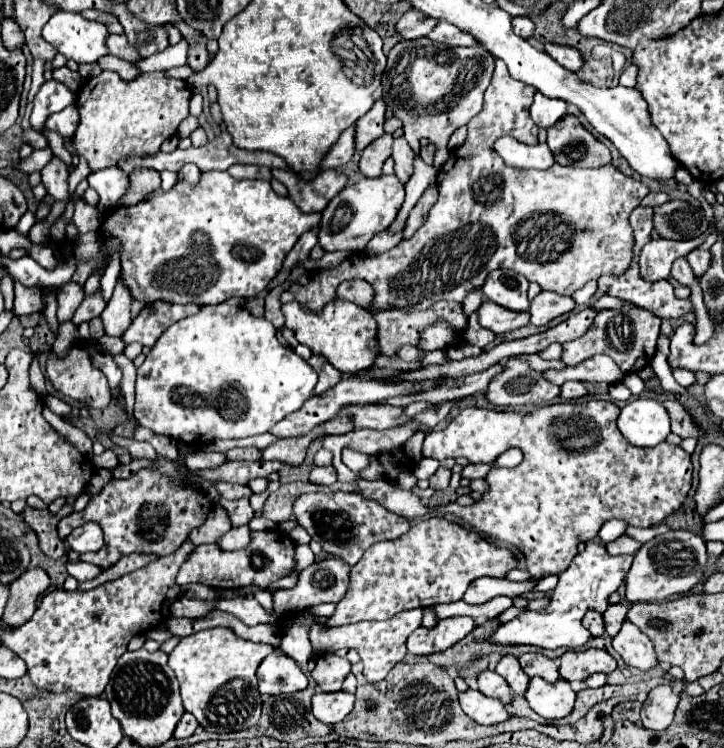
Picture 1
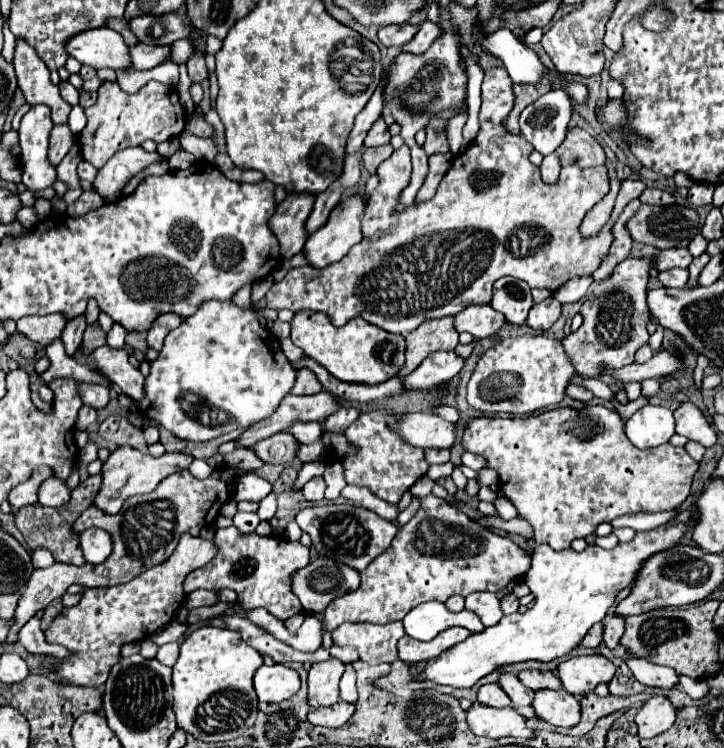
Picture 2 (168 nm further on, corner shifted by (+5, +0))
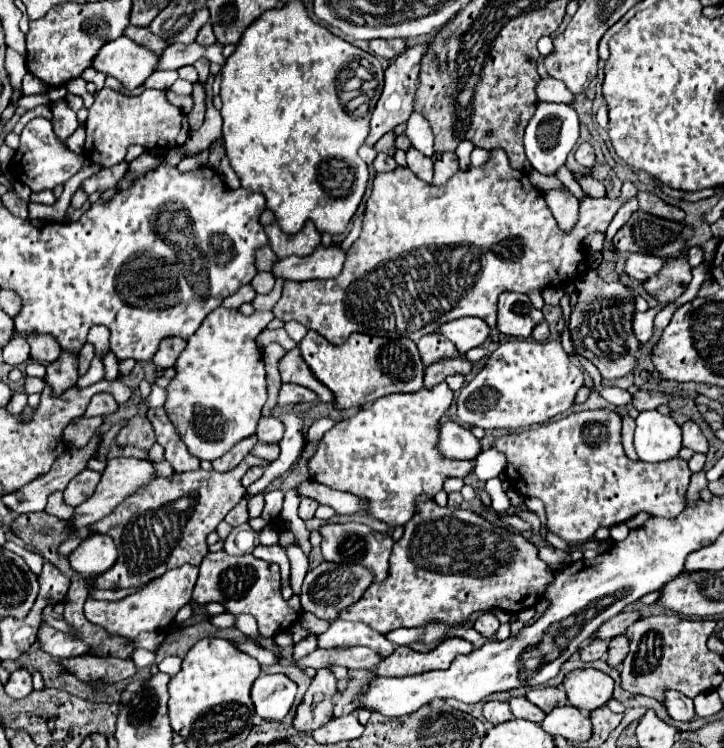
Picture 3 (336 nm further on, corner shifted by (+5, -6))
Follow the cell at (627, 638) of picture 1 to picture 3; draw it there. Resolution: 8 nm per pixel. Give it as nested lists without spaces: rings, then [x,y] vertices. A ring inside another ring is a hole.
[[[666,692],[666,710],[670,714],[670,718],[680,720],[680,722],[688,722],[696,718],[694,712],[694,702],[686,696],[682,696],[680,692]]]

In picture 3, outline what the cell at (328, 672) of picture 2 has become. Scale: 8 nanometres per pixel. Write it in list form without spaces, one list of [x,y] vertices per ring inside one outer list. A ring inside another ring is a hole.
[[[320,668],[316,678],[312,680],[302,704],[296,710],[294,730],[312,732],[314,728],[330,722],[332,716],[332,696],[336,696],[336,678],[328,668]]]

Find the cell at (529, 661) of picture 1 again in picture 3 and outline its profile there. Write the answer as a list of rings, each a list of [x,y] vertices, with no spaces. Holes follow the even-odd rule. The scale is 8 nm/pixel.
[[[532,688],[532,690],[528,690],[526,698],[532,704],[536,704],[540,710],[544,710],[546,714],[550,710],[554,710],[556,706],[566,706],[568,704],[568,698],[566,698],[562,688]]]

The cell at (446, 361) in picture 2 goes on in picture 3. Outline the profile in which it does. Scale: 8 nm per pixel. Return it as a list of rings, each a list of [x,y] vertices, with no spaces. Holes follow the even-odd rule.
[[[446,382],[414,394],[382,396],[324,434],[308,460],[310,480],[356,494],[368,502],[368,516],[392,528],[404,526],[416,514],[418,496],[434,500],[448,478],[466,478],[472,472],[470,462],[450,460],[438,452],[440,420],[452,398]]]

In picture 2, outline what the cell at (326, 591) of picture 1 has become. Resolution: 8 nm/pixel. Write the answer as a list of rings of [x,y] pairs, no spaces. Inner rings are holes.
[[[320,556],[292,576],[292,592],[304,610],[322,612],[334,598],[358,588],[360,574],[332,558]]]

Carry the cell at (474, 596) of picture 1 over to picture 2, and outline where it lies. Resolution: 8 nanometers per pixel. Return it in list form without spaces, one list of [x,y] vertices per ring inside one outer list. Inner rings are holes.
[[[474,592],[466,596],[466,610],[476,612],[484,626],[494,626],[502,618],[500,600],[492,592]]]

